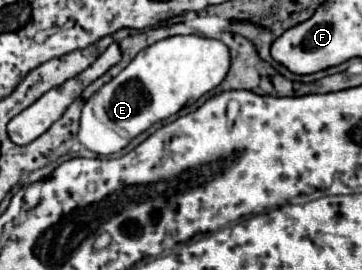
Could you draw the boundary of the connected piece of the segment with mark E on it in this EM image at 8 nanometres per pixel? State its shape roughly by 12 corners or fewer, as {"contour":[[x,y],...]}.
{"contour":[[157,41],[83,107],[79,141],[119,153],[215,89],[227,45]]}

